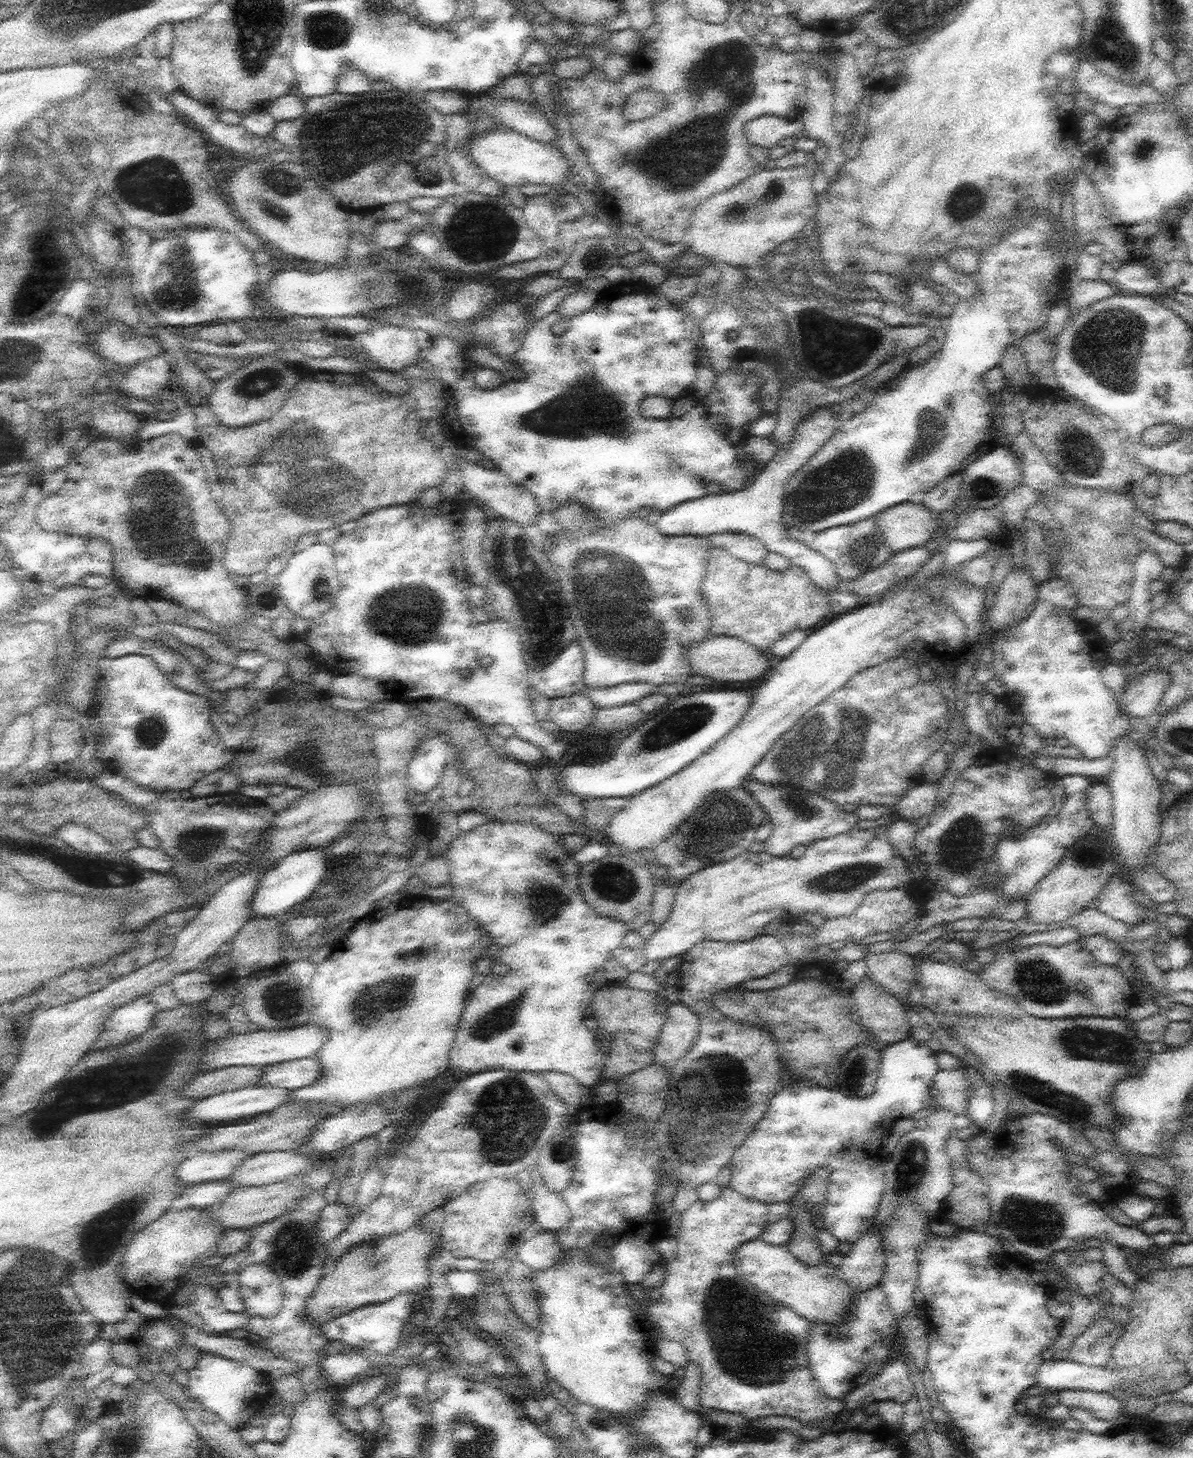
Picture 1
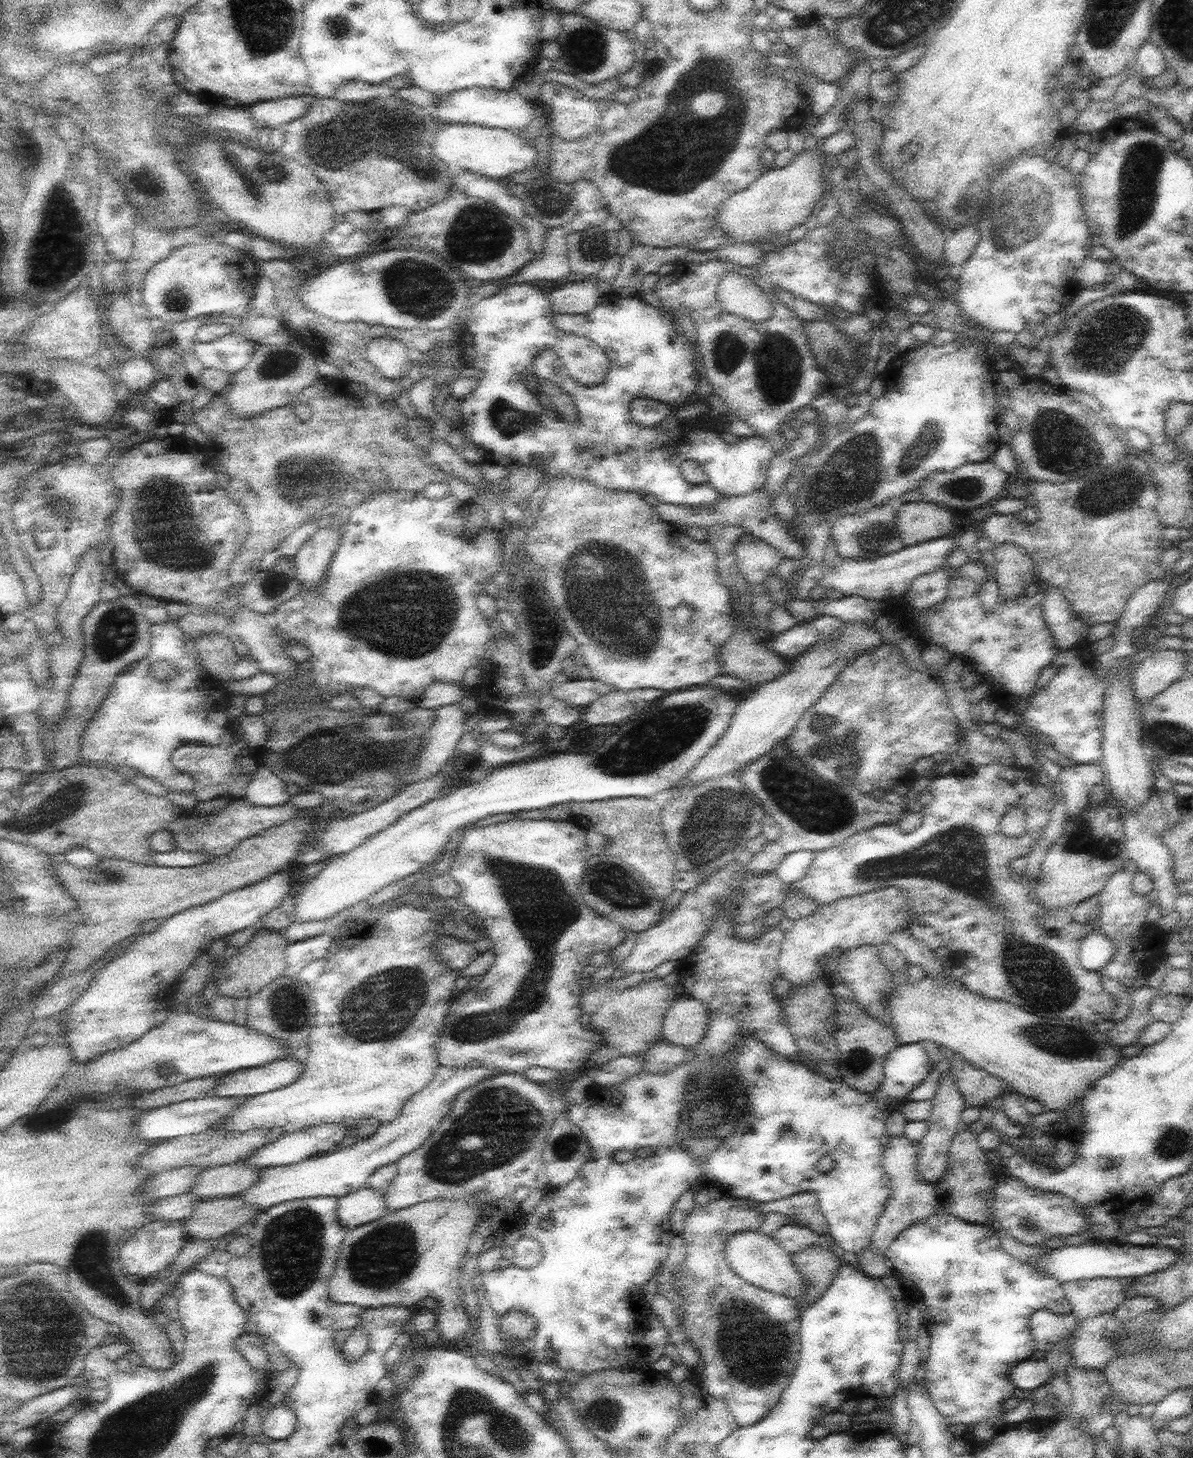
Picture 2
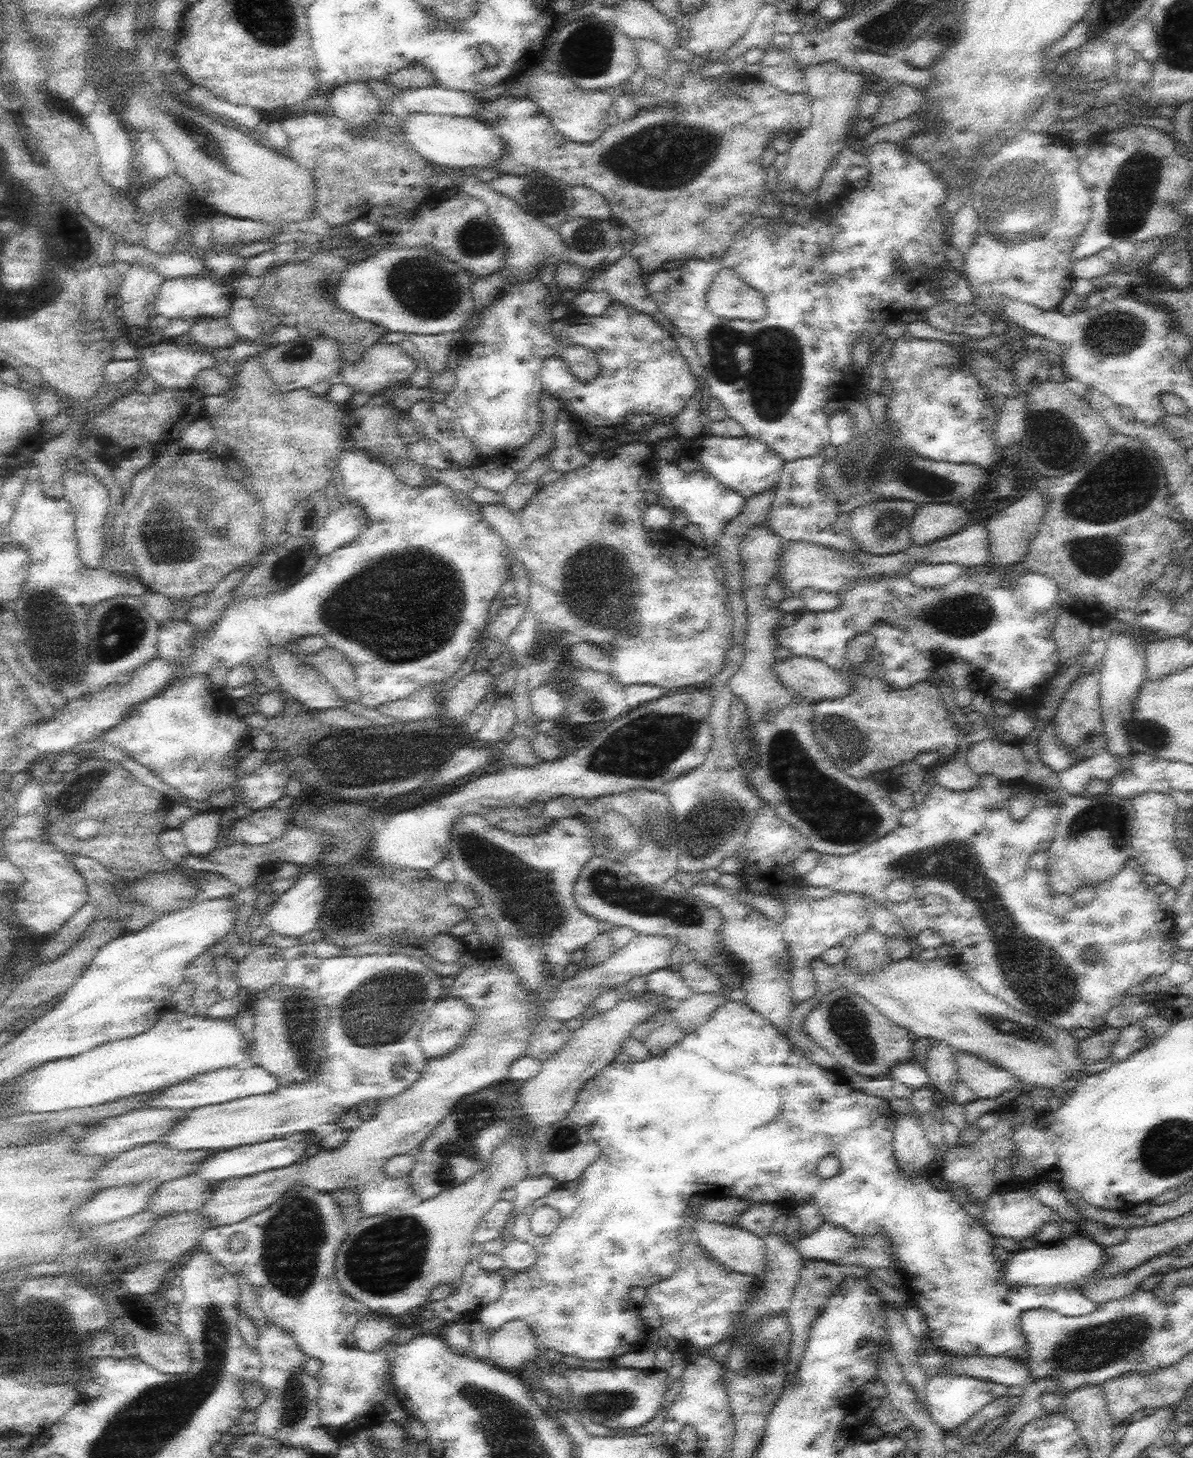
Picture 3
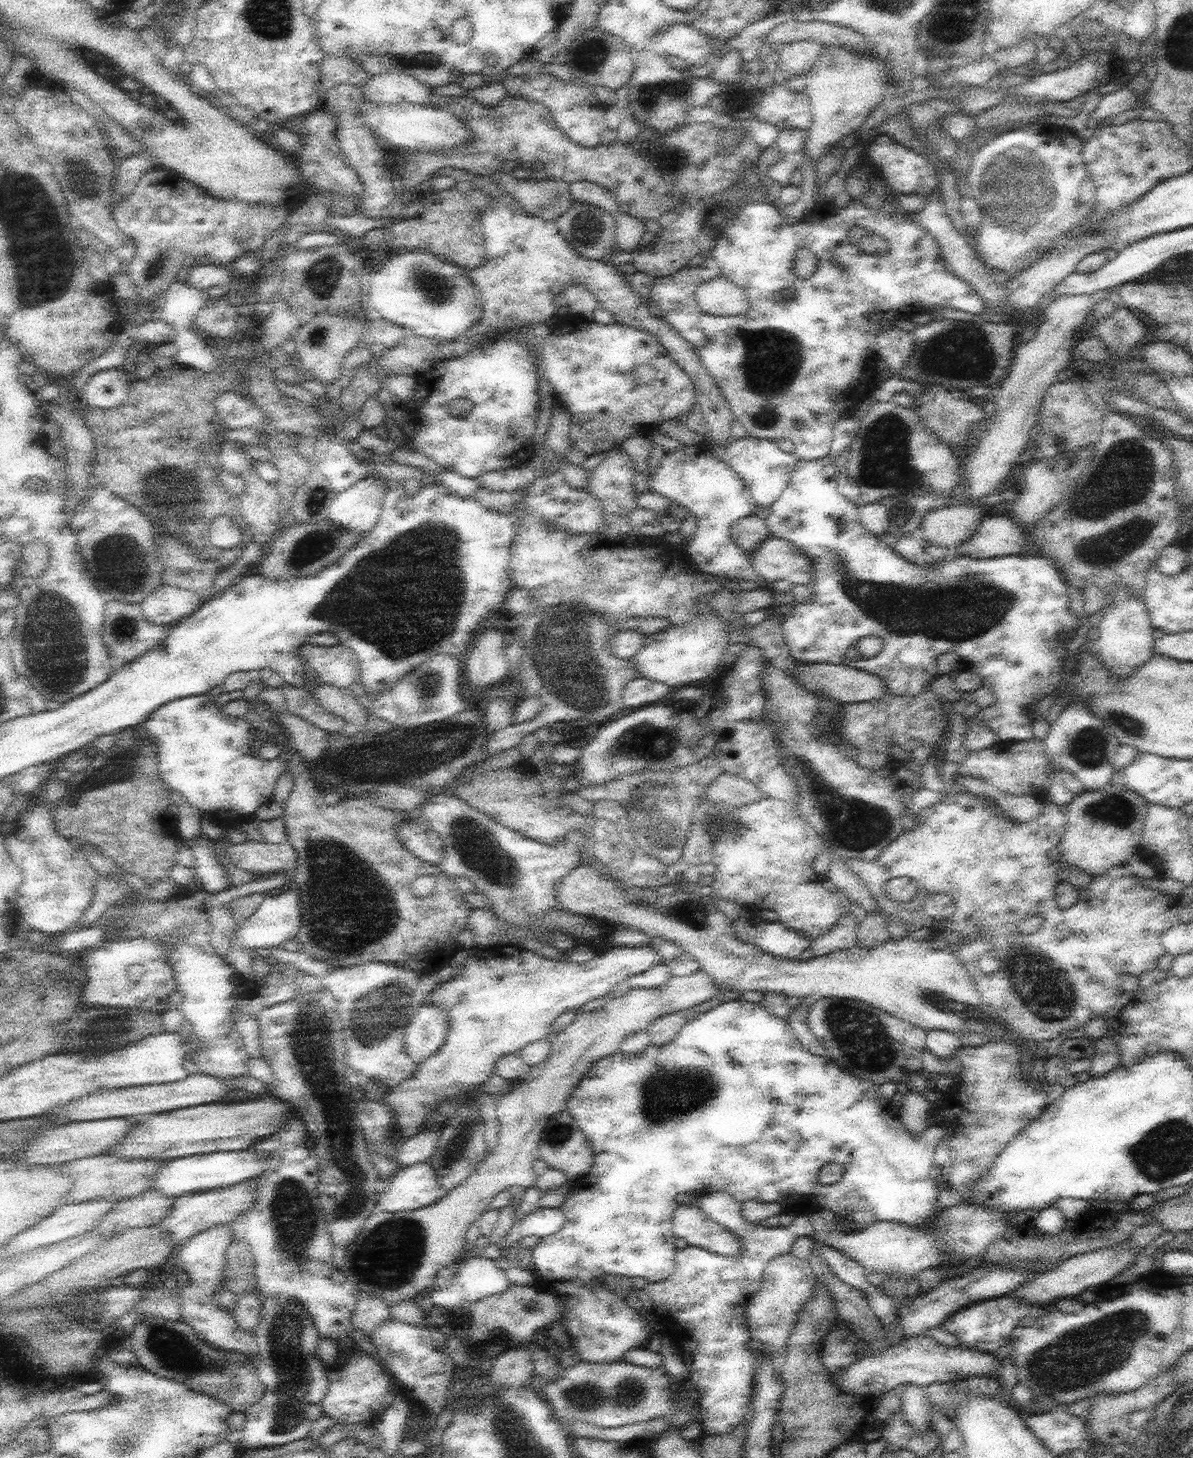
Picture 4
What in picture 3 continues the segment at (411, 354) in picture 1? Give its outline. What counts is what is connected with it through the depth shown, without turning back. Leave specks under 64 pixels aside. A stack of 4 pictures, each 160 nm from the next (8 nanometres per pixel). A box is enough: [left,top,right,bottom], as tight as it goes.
[340,342,416,396]

